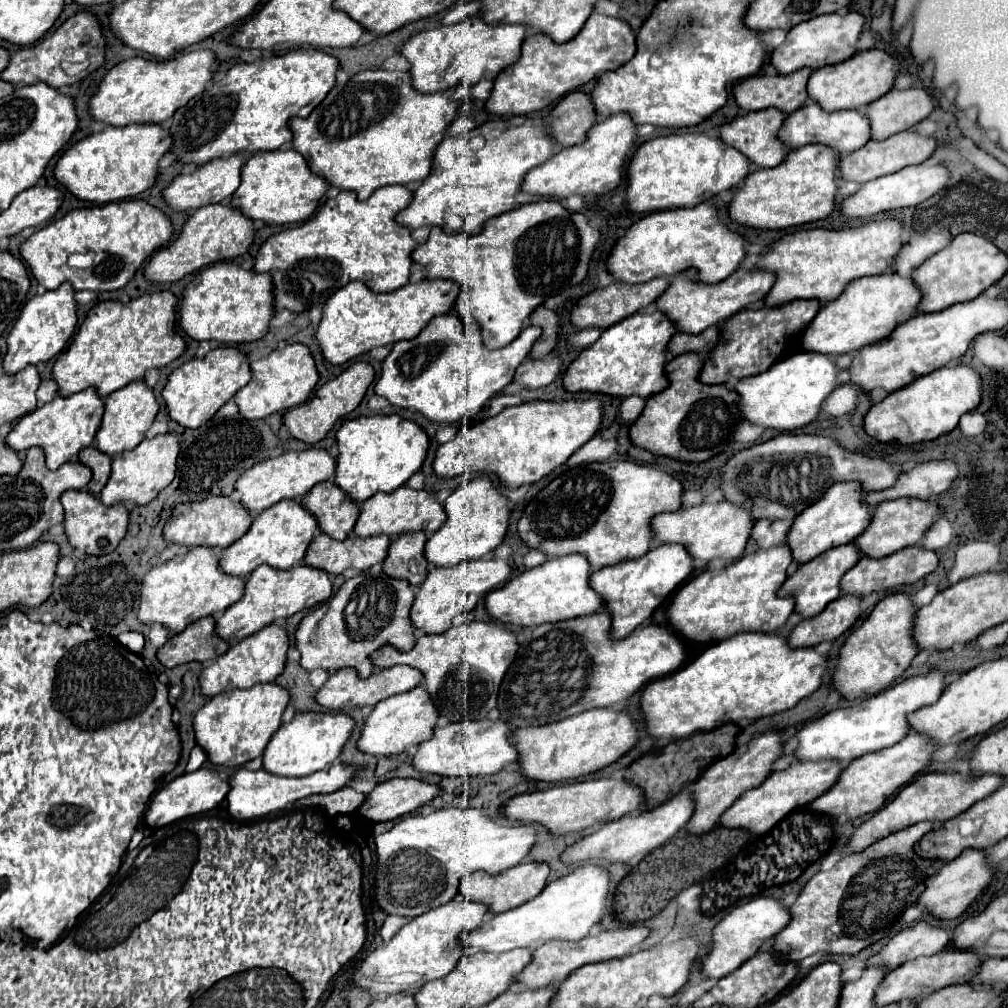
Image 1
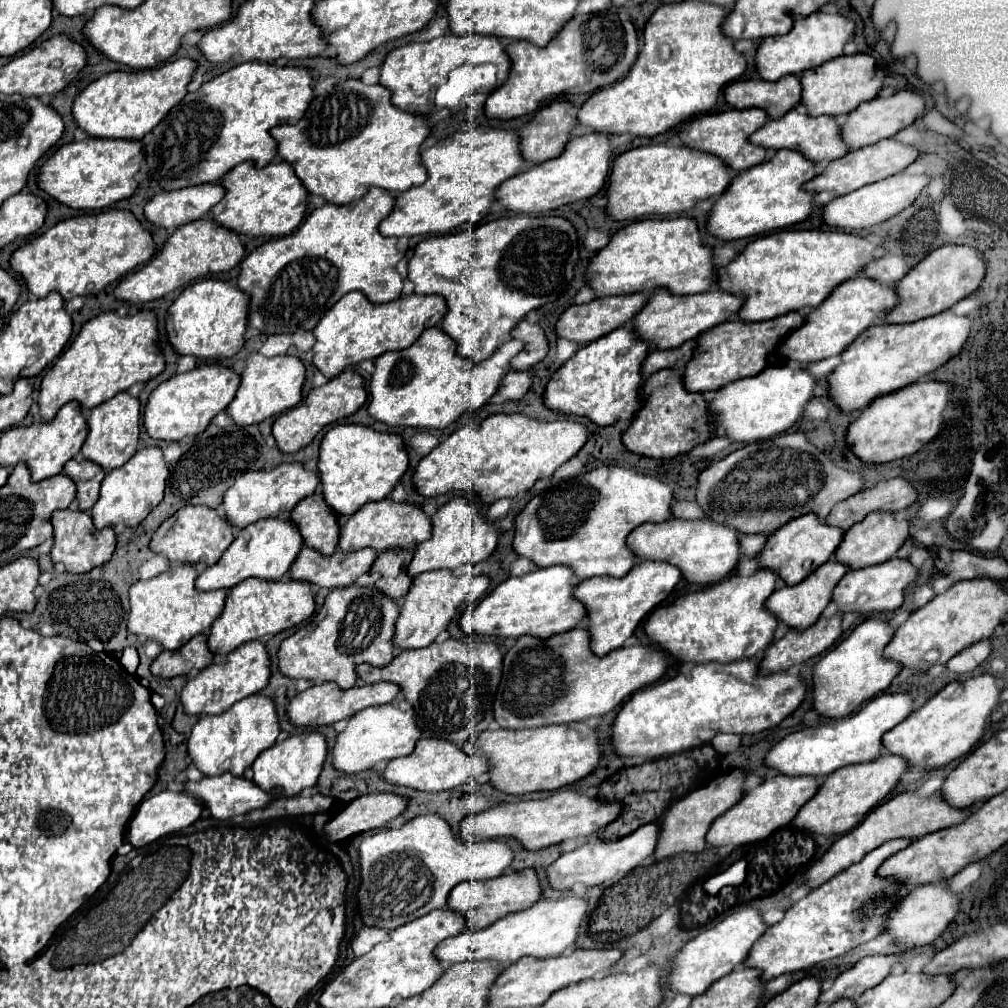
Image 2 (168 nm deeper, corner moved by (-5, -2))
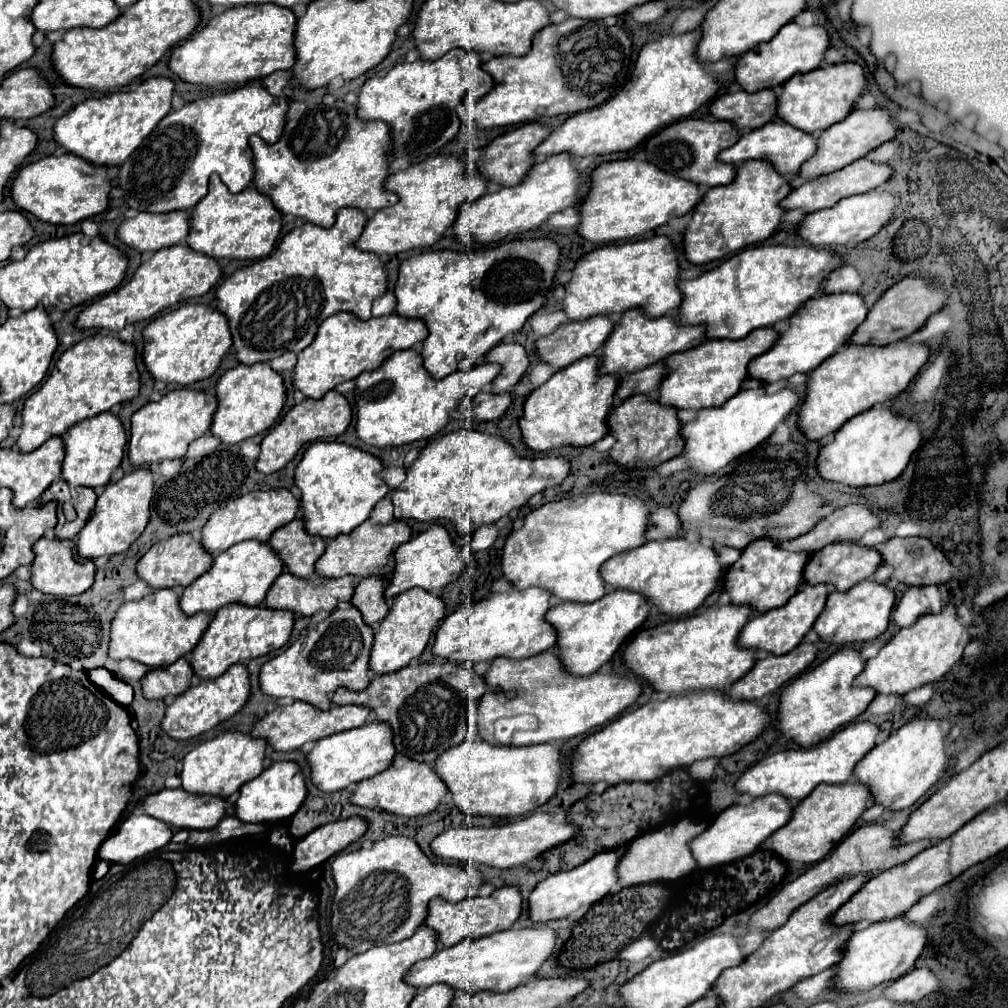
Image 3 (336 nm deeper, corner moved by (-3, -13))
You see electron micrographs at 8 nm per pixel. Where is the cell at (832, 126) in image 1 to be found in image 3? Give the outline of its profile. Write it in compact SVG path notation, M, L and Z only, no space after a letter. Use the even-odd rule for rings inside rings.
M775 120L771 124L763 124L763 128L759 128L759 130L751 130L749 134L743 134L731 148L727 148L719 154L719 160L727 162L727 164L741 164L745 160L767 160L769 164L775 164L775 170L779 174L791 176L791 174L797 174L801 164L815 154L815 148L817 148L815 138L811 138L809 134L805 134L785 122Z

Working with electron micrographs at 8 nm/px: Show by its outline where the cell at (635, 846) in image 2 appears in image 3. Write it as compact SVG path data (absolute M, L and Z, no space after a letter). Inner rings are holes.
M625 848L611 850L611 852L601 852L595 854L591 860L585 864L567 870L567 872L557 872L549 874L545 880L541 880L535 890L529 896L529 918L533 922L549 922L549 920L559 920L559 918L568 918L581 907L591 908L593 904L605 898L617 884L617 862L623 856Z

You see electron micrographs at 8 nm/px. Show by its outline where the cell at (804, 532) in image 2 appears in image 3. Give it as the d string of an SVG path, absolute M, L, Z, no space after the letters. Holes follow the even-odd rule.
M755 540L743 552L741 558L729 566L723 582L723 592L729 594L731 604L751 604L755 612L767 612L771 608L783 606L803 582L803 568L809 554L787 552L779 548L773 540Z

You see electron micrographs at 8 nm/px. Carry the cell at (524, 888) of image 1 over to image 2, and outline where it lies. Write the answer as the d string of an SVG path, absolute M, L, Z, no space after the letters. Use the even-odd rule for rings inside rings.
M523 869L509 875L501 875L497 879L489 881L463 881L455 885L455 889L449 895L449 909L459 911L467 917L467 923L471 929L483 929L491 923L495 923L499 917L505 917L507 913L523 911L537 903L541 897L541 887L535 869Z

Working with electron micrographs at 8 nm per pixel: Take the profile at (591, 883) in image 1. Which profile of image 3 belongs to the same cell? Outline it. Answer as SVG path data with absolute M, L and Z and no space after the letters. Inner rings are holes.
M509 928L477 940L463 940L457 946L441 948L431 958L417 962L403 980L419 988L431 984L447 984L453 990L467 994L475 992L507 992L527 980L531 980L539 966L547 960L555 946L555 932L551 928Z

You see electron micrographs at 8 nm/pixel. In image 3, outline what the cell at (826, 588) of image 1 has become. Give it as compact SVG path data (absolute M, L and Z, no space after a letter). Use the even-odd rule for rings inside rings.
M805 584L803 588L797 590L795 596L789 598L789 602L781 608L773 608L765 614L755 614L751 616L751 620L743 626L743 632L739 632L739 644L743 644L743 648L757 648L757 650L765 650L769 654L787 654L791 652L801 640L803 636L811 630L813 622L817 620L819 612L825 606L825 598L829 594L829 588L825 584Z

